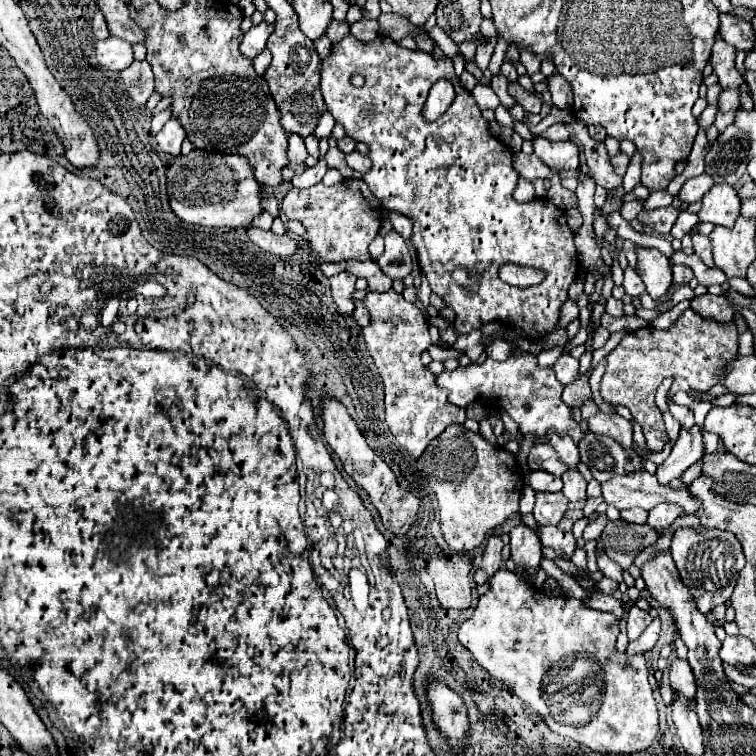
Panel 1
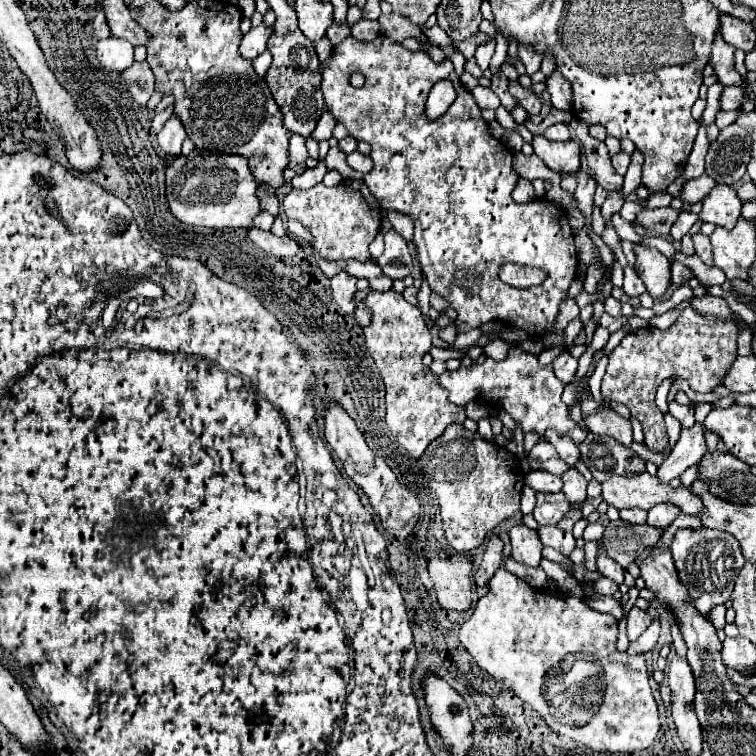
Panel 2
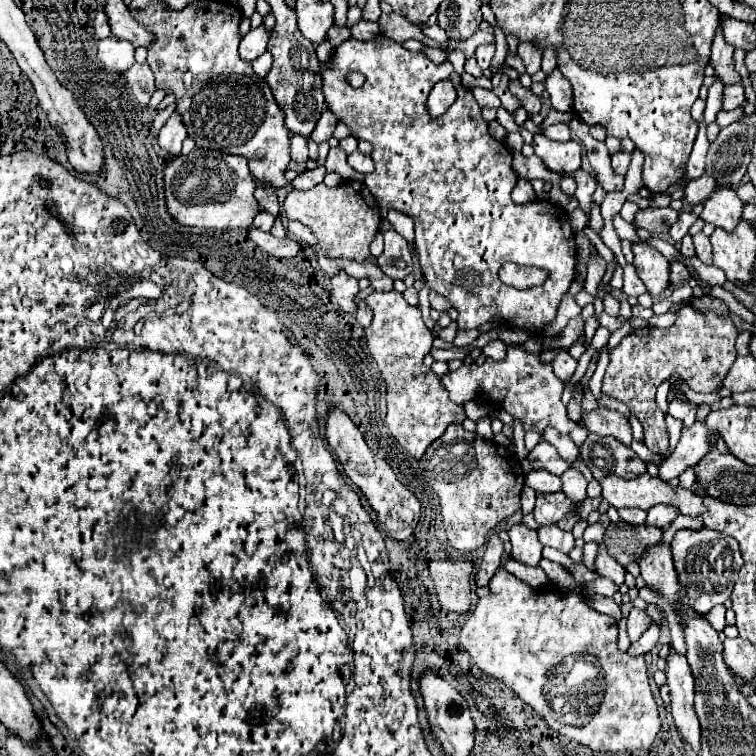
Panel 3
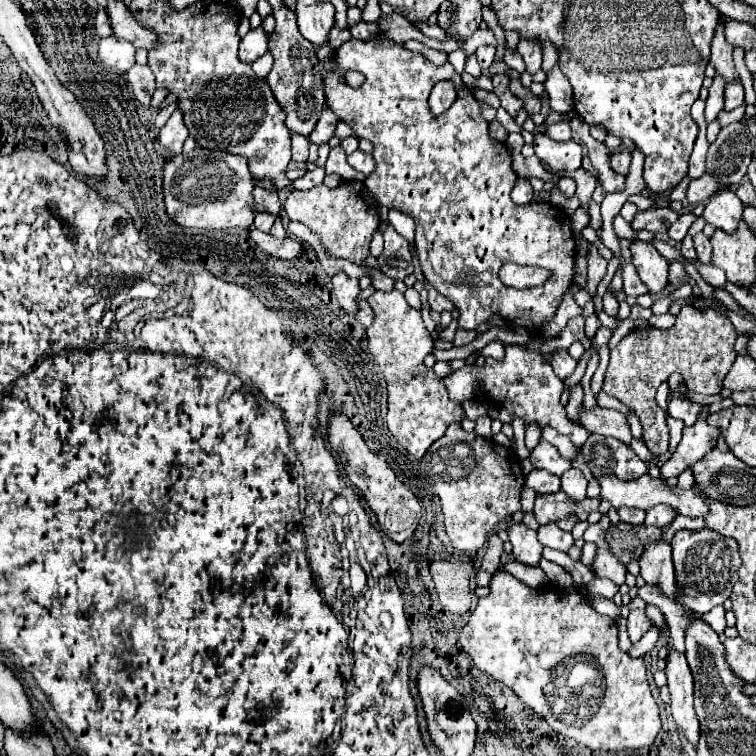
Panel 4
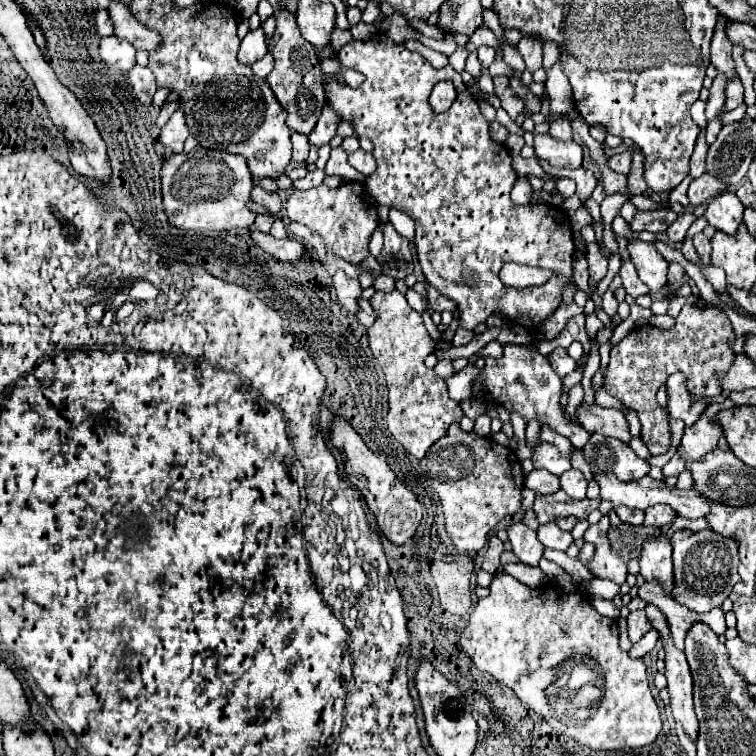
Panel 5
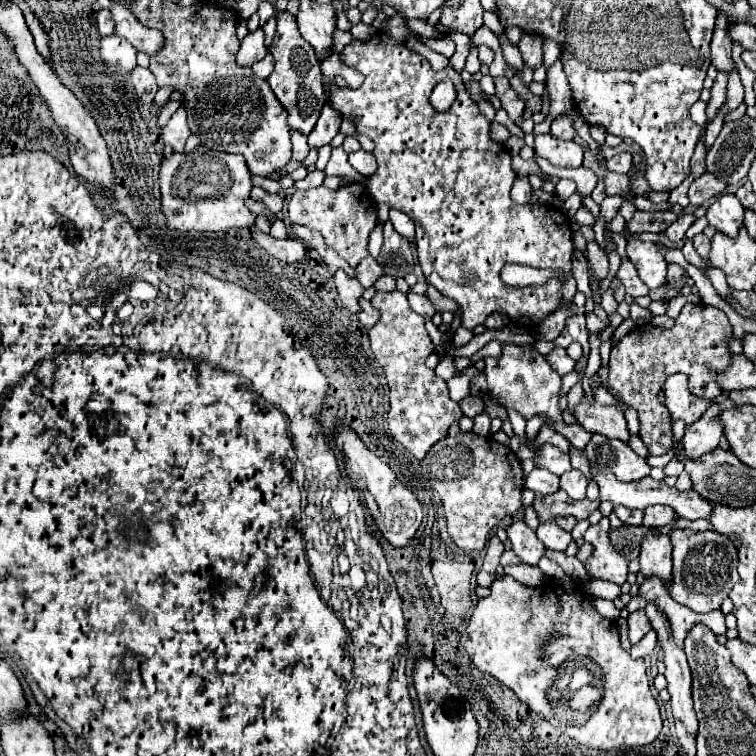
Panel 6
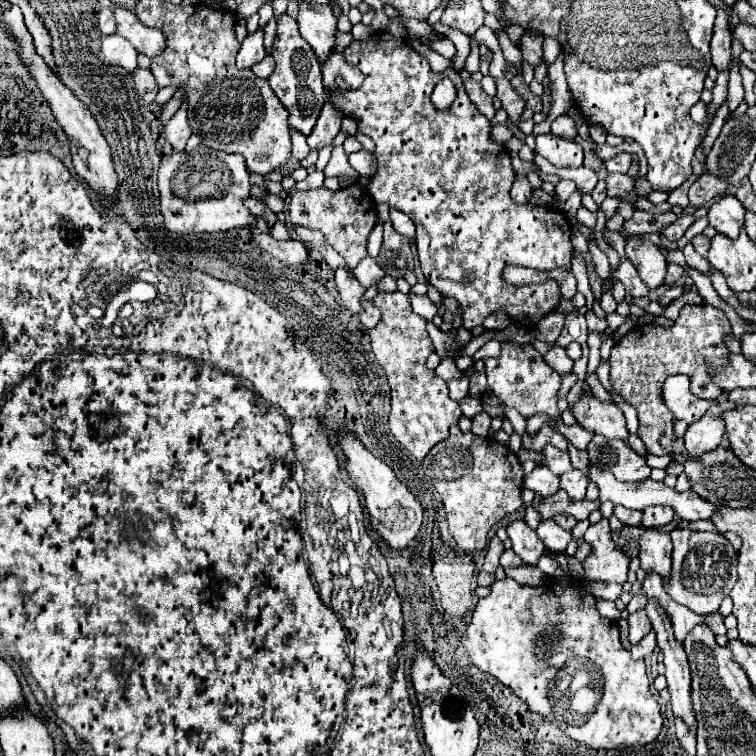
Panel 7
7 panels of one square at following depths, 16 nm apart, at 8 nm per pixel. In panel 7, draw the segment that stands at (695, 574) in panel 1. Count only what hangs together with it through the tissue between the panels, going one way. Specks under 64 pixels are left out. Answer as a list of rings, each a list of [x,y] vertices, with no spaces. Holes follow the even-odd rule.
[[[674,528],[670,536],[674,542],[672,570],[662,580],[664,590],[674,602],[690,608],[700,616],[714,614],[736,582],[736,560],[738,560],[736,550],[732,548],[732,544],[724,540],[722,534],[696,532],[690,528]]]

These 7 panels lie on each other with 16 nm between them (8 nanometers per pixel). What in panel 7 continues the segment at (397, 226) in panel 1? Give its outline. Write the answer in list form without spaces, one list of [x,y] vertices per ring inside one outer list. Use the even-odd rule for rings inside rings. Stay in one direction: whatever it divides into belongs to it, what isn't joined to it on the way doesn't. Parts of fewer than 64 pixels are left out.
[[[391,208],[389,211],[389,217],[392,221],[394,229],[398,233],[410,238],[411,240],[414,239],[416,234],[416,227],[414,222],[412,222],[412,220],[406,214]]]

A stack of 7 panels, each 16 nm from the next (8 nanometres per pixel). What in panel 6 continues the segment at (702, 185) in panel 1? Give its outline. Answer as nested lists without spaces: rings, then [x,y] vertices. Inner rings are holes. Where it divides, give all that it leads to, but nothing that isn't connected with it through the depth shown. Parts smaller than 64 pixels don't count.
[[[704,172],[700,178],[696,178],[688,190],[688,198],[692,206],[704,206],[708,204],[712,198],[724,194],[728,184],[724,184],[722,180],[718,180],[716,176],[712,176],[710,172]]]

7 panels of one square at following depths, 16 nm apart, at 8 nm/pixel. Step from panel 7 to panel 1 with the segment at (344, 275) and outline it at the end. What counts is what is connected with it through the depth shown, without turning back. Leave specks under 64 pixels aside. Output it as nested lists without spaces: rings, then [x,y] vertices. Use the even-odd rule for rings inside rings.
[[[340,272],[330,278],[330,288],[332,288],[332,298],[338,304],[338,310],[342,314],[352,314],[354,312],[354,300],[352,294],[356,292],[356,276],[348,272]]]

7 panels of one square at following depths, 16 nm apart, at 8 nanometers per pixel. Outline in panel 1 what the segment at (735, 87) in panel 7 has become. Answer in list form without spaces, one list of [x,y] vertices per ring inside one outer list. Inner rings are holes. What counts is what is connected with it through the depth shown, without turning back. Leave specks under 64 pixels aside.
[[[724,88],[720,94],[720,110],[728,112],[728,110],[736,110],[740,106],[740,88]]]

